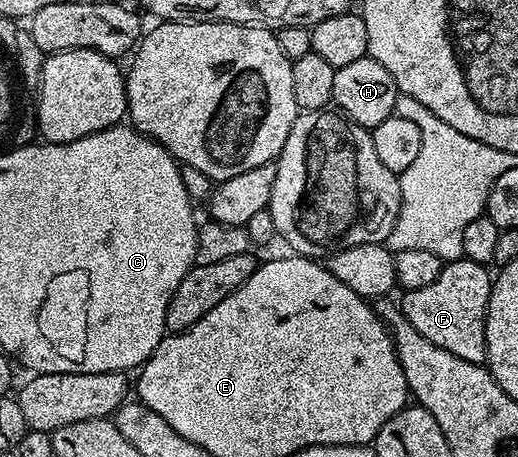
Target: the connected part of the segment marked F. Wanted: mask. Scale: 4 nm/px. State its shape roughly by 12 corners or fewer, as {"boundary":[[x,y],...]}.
{"boundary":[[448,261],[402,311],[429,343],[487,360],[487,265]]}

